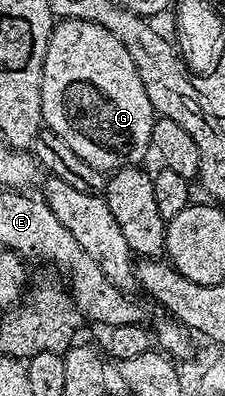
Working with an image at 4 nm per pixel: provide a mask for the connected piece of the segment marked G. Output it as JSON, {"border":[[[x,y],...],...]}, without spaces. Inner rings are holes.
{"border":[[[65,18],[52,25],[41,68],[41,112],[43,126],[61,136],[85,164],[98,170],[114,172],[126,166],[139,166],[151,150],[151,133],[157,115],[153,104],[149,104],[141,76],[137,76],[137,64],[133,64],[133,56],[129,56],[125,44],[96,22]]]}

